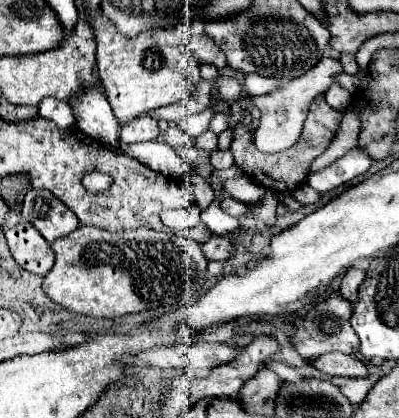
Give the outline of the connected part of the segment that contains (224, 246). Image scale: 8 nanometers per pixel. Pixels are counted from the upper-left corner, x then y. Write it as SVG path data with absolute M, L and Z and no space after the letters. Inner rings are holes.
M211 236L211 240L207 240L201 248L203 248L203 254L207 260L227 260L231 256L233 244L229 238Z

